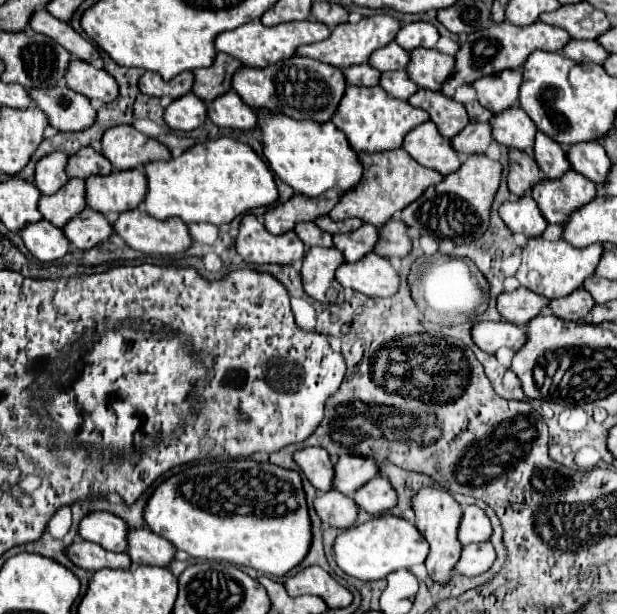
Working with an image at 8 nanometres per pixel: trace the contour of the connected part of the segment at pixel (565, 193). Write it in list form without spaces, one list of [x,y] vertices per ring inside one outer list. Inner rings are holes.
[[[568,170],[560,180],[544,178],[536,188],[532,188],[530,196],[538,202],[542,216],[550,224],[564,226],[572,212],[596,198],[596,184],[580,178],[574,170]]]

